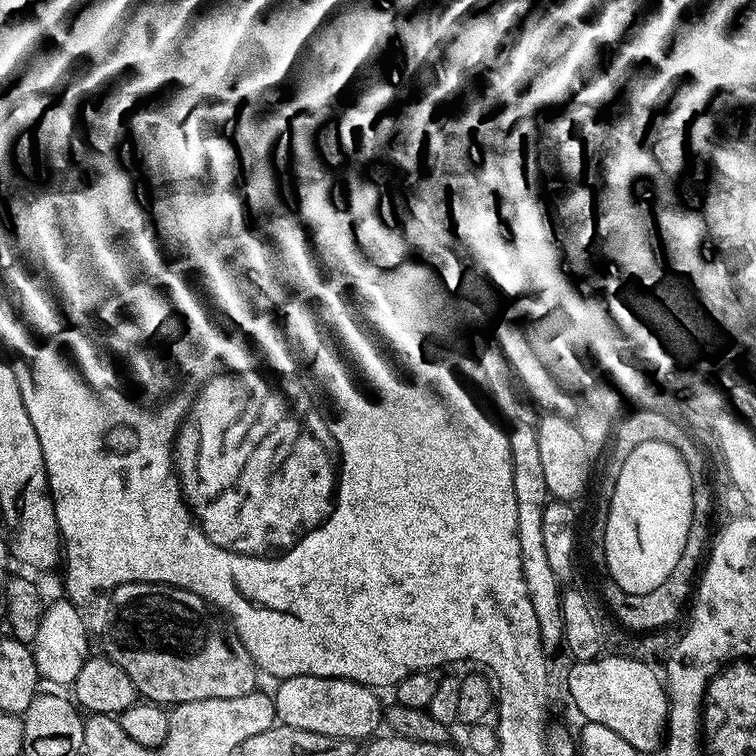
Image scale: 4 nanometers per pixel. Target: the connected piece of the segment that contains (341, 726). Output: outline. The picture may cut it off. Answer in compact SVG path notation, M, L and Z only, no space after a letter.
M286 676L274 691L276 718L286 726L298 726L298 730L314 730L314 734L326 734L339 740L367 741L381 731L386 712L380 709L377 689L353 680L333 676Z

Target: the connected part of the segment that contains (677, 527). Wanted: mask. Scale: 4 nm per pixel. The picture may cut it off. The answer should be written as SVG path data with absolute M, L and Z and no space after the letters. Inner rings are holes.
M644 442L626 458L620 468L617 485L614 486L613 498L609 502L602 549L604 560L608 563L607 575L612 577L622 590L630 594L646 594L647 591L662 586L662 582L670 578L674 566L678 566L678 558L682 558L682 550L690 534L694 506L691 492L690 472L674 446L667 445L666 442Z

